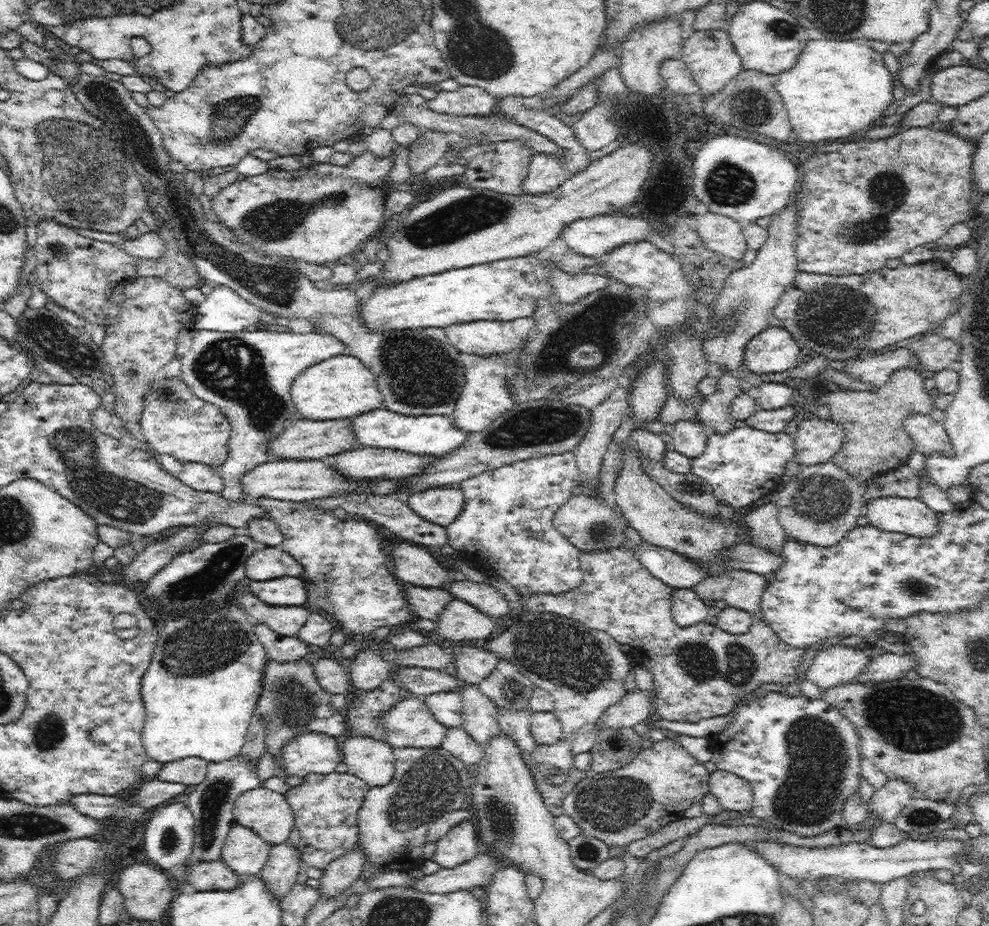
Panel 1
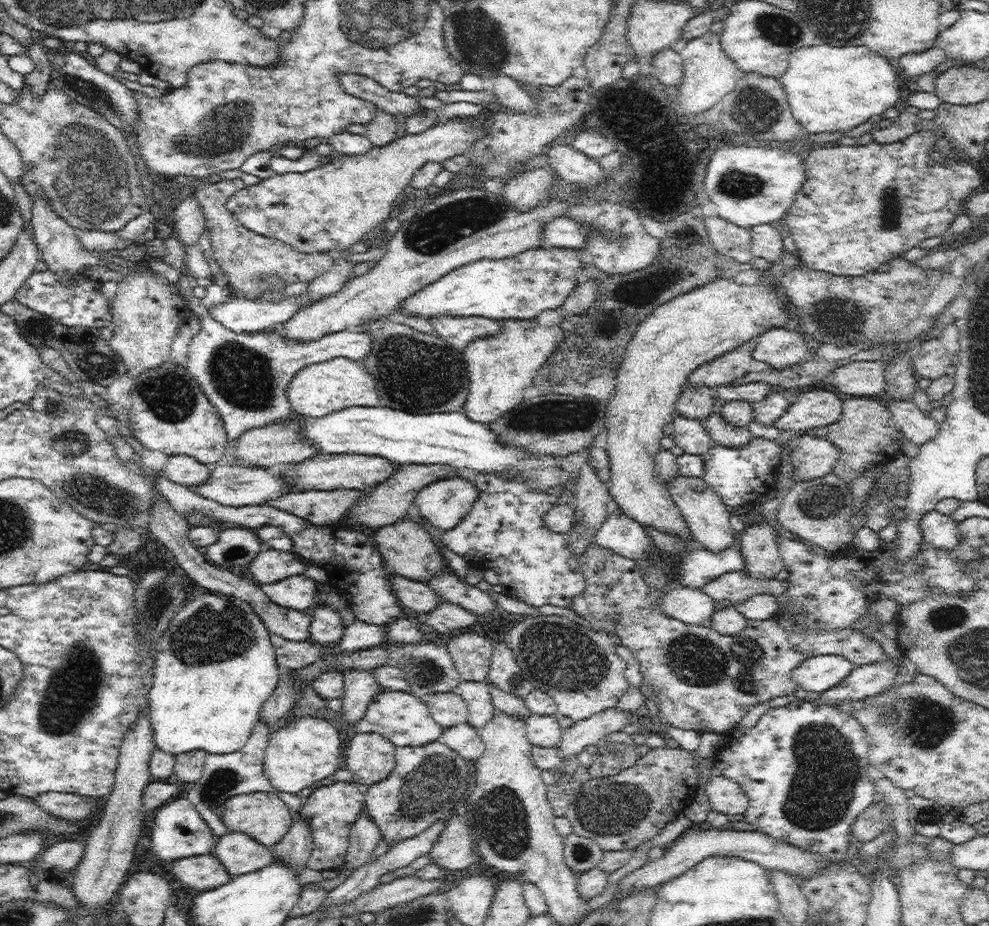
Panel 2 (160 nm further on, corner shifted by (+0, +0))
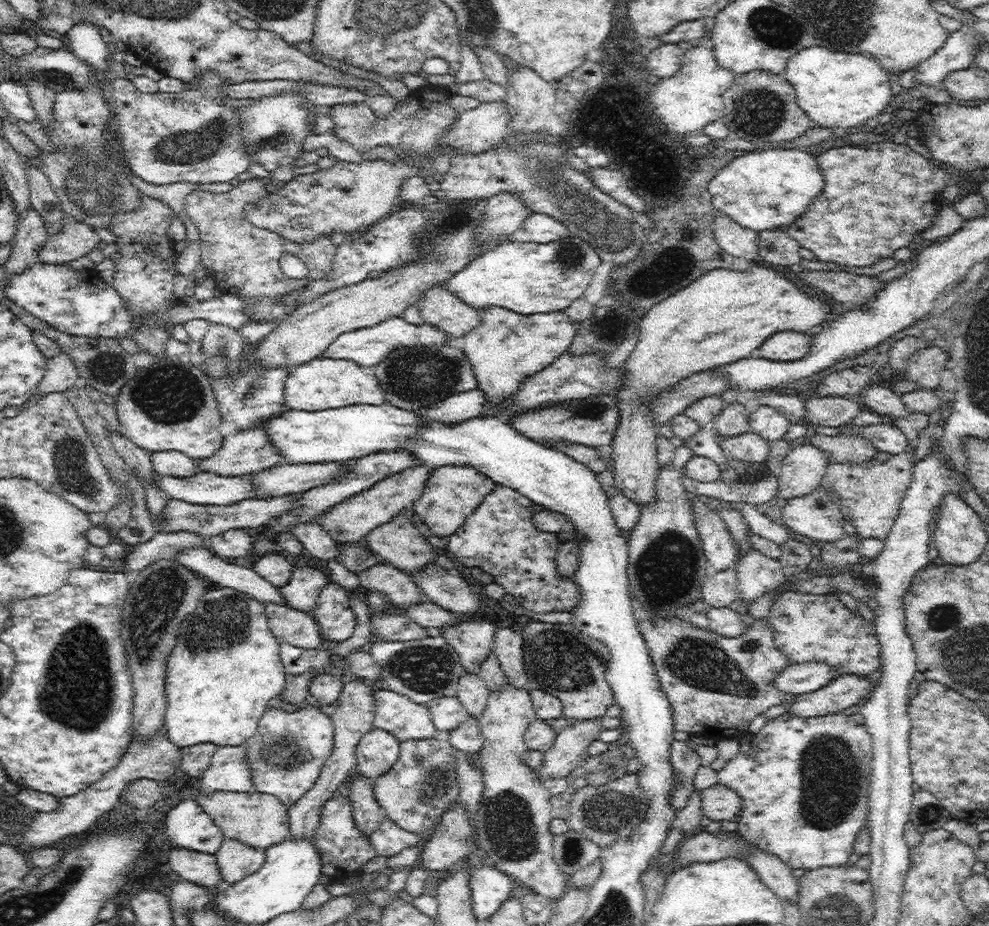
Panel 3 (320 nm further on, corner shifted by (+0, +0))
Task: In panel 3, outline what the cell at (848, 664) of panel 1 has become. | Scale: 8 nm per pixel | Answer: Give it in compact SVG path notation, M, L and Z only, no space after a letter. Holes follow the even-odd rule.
M824 662L792 663L775 678L775 686L794 697L818 690L836 677L833 668Z

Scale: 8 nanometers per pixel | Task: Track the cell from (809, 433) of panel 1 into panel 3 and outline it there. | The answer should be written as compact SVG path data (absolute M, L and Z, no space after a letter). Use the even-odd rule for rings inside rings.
M813 444L792 447L777 478L777 496L786 500L810 494L821 486L829 464L826 453Z

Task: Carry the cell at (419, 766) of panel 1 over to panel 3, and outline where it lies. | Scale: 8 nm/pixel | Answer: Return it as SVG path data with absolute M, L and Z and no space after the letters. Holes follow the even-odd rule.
M434 738L406 740L400 744L399 748L400 756L397 762L386 774L373 780L372 791L378 805L386 811L386 816L390 817L394 823L404 830L426 837L438 824L443 812L446 812L452 803L456 803L459 797L456 750L449 742L434 740Z

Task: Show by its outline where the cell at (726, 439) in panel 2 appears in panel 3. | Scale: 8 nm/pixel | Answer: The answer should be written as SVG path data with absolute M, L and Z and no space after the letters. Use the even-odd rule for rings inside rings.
M751 430L738 436L718 435L718 443L725 454L736 460L763 464L768 458L768 441Z

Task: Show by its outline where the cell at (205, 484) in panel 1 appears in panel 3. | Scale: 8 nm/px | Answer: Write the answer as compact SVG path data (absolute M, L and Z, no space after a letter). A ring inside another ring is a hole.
M180 451L152 452L151 461L155 472L164 476L189 477L200 472L198 461Z

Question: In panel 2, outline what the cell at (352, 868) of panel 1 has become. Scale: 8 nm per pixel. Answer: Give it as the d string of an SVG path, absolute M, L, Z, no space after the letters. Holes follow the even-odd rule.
M364 809L360 816L352 823L349 834L349 848L346 854L346 862L342 869L356 870L359 866L372 862L372 854L381 840L378 825L370 819L370 815Z

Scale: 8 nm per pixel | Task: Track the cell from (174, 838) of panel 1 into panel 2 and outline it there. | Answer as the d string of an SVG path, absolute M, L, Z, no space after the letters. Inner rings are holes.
M175 799L169 804L159 807L152 828L152 850L170 864L176 859L187 856L207 855L215 846L216 841L213 833L196 810L196 807L188 799Z

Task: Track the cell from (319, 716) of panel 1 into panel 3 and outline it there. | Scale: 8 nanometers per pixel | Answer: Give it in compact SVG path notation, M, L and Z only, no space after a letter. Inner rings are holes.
M380 689L374 693L374 727L390 732L400 743L433 738L437 731L429 708L397 692Z

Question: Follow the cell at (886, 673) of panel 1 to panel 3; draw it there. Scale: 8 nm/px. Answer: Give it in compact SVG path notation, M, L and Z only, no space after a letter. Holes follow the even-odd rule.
M842 674L818 690L794 696L789 712L800 718L835 714L868 698L873 688L866 676Z

